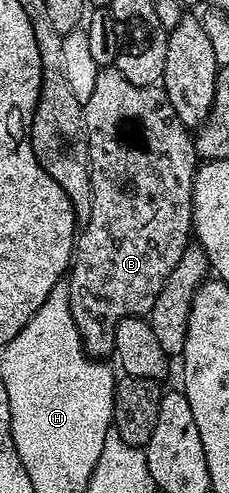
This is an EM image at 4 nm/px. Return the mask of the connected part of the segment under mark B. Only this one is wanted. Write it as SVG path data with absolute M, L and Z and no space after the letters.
M104 66L98 71L92 96L89 96L84 107L83 120L87 130L88 156L90 157L92 212L86 224L76 234L74 257L68 271L68 285L72 320L76 320L76 328L80 332L86 353L91 359L106 360L114 353L114 333L120 320L149 315L152 304L156 304L156 296L160 296L160 288L164 288L164 280L168 272L172 272L172 268L180 264L180 256L184 256L186 247L191 245L194 224L194 174L198 171L200 159L194 150L191 131L180 120L176 108L172 108L161 85L137 86L124 80L124 76L120 76L120 72L113 66Z

